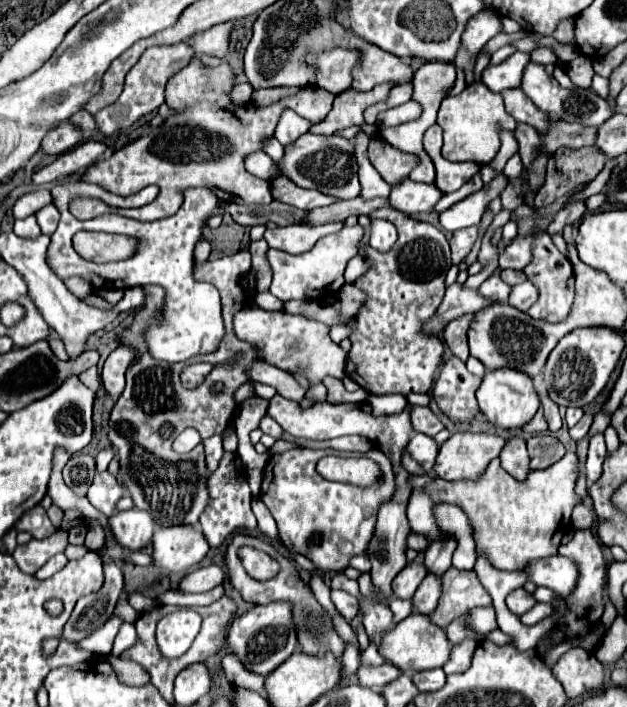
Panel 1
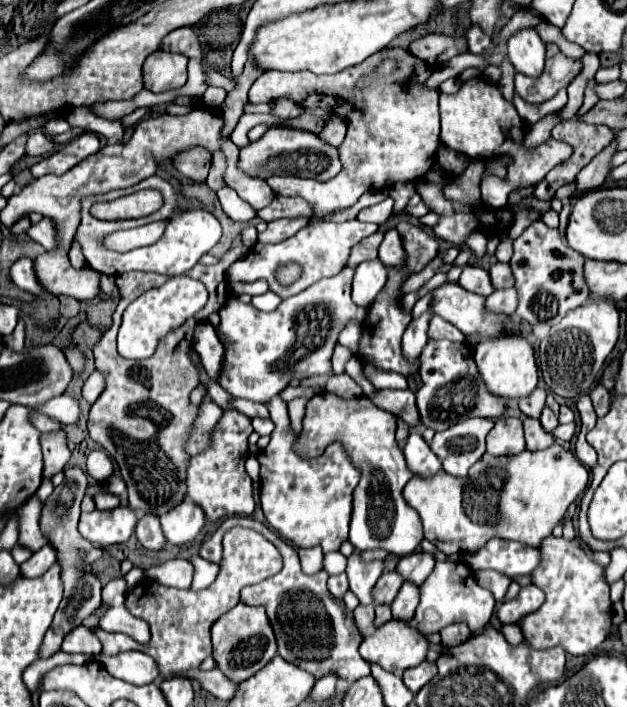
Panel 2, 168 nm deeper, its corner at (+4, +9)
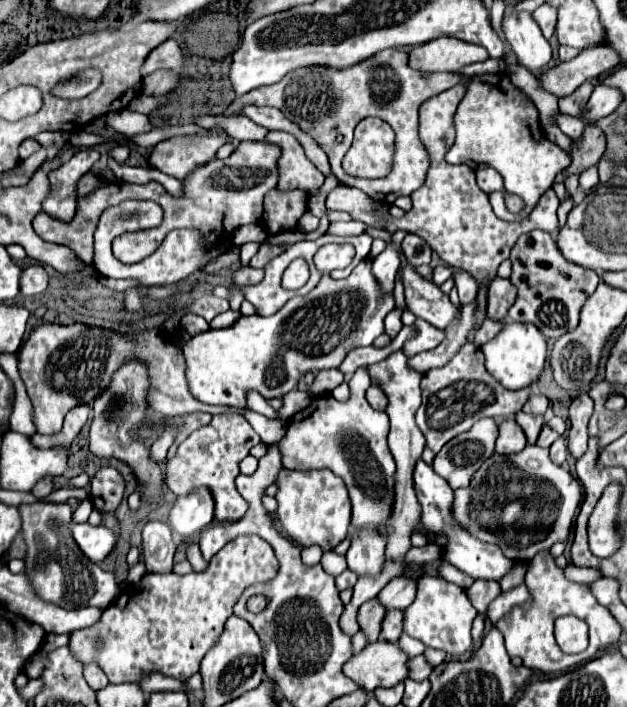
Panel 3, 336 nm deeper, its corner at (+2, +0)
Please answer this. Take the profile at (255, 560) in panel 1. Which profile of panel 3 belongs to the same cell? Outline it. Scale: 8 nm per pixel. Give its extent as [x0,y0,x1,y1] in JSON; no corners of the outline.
[70,535,278,683]

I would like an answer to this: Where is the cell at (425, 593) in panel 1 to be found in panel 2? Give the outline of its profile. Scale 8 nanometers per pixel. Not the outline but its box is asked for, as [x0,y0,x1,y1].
[390,584,420,620]

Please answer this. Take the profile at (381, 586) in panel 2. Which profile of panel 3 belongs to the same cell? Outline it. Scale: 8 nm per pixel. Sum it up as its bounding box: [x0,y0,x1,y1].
[358,597,386,643]

